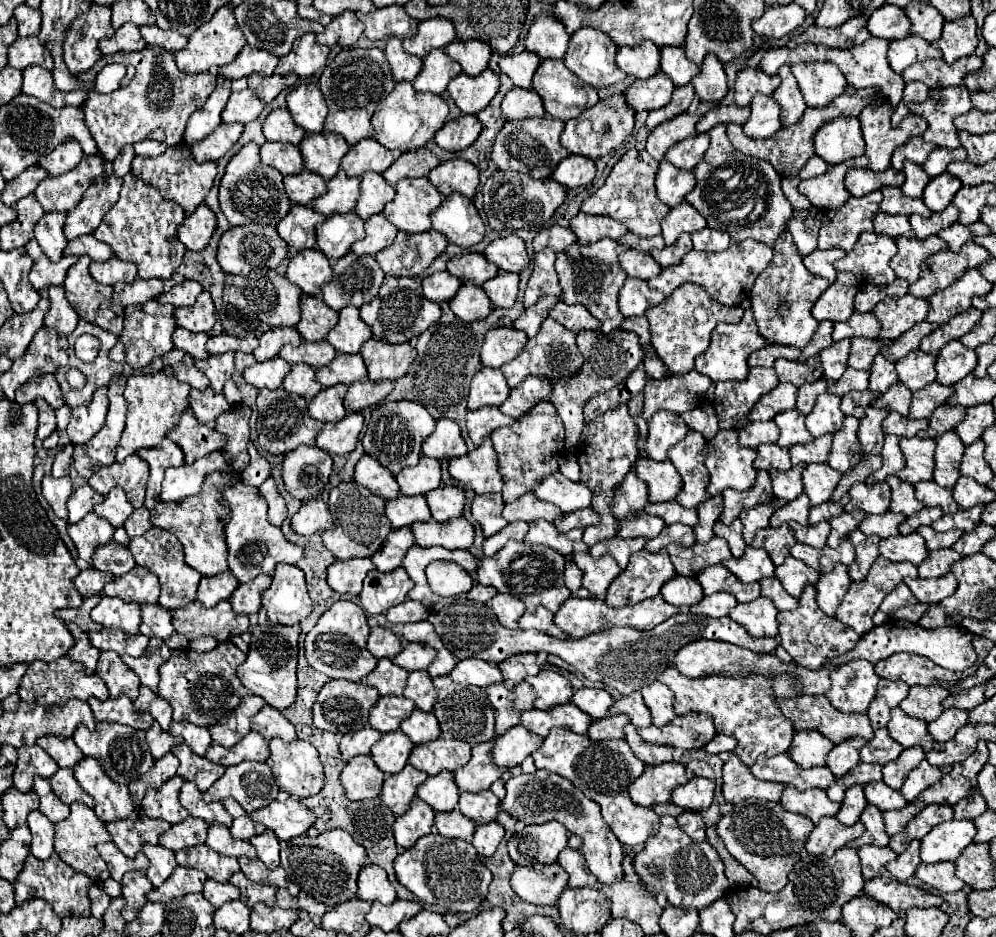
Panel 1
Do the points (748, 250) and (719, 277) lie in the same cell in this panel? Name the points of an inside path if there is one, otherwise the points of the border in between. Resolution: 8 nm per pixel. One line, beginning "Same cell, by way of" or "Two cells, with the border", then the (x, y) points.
Same cell, by way of (733, 265)

